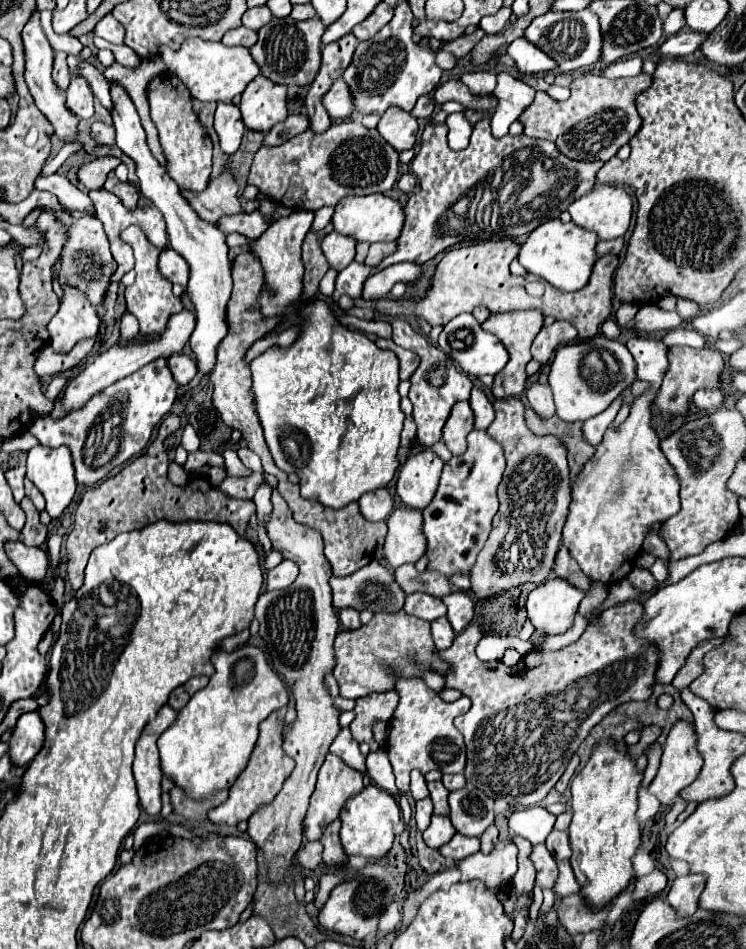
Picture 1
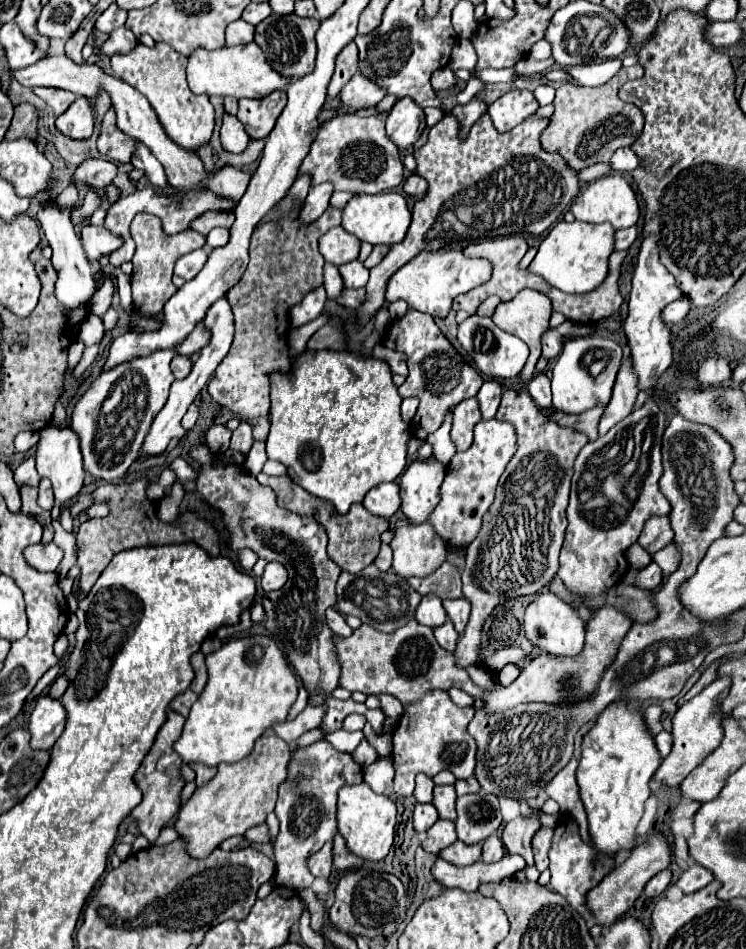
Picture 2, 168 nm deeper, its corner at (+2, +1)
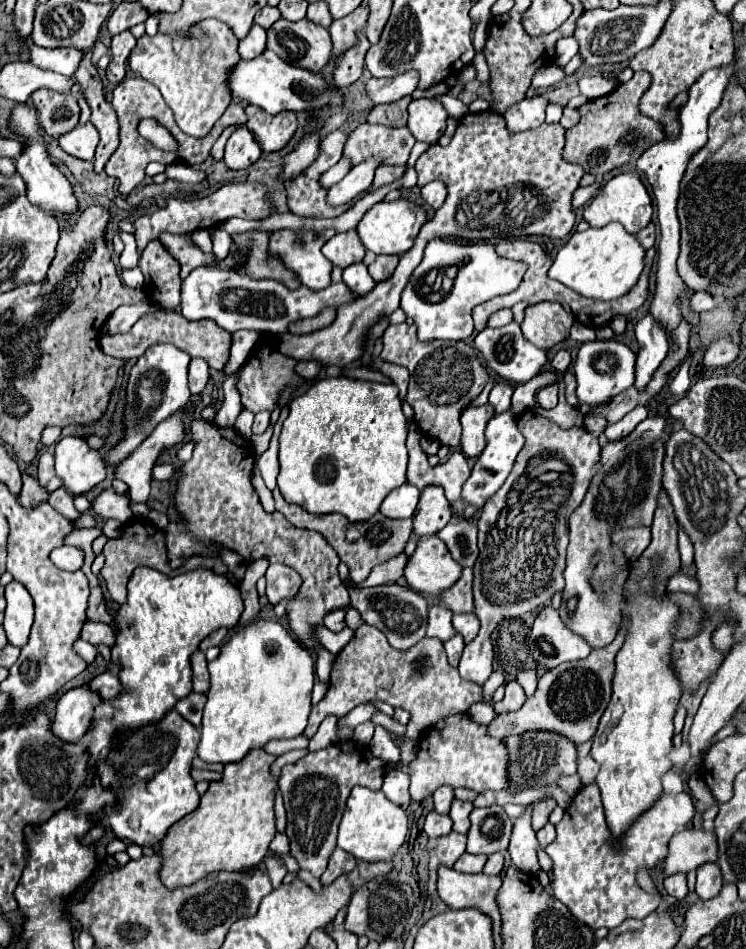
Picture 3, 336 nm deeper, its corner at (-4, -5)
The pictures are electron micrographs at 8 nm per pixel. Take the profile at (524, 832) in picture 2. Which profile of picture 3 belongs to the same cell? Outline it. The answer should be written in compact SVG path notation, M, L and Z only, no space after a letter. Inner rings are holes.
M547 797L547 799L541 799L533 805L533 829L539 831L547 821L549 821L549 813L557 807L555 799Z

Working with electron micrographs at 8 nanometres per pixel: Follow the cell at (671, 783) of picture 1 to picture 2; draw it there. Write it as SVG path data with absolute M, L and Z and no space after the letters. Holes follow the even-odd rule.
M729 677L715 679L711 685L707 685L699 695L683 703L677 713L673 715L673 749L671 753L661 761L659 769L655 771L653 779L659 781L665 787L677 787L693 769L695 765L701 765L701 761L721 743L723 739L723 729L721 729L721 697L729 693Z

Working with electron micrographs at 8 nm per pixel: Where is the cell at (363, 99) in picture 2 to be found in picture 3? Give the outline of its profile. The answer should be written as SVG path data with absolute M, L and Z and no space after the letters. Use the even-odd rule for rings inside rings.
M407 71L403 75L391 77L391 79L369 79L367 93L377 105L379 103L393 103L405 95L411 95L417 89L417 85L419 85L419 73Z

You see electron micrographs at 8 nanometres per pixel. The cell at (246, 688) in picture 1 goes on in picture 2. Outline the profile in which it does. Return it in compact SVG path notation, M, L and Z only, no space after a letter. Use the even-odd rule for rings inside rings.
M243 637L225 643L219 651L205 657L209 669L209 681L193 703L191 713L185 721L181 737L173 743L173 751L183 763L203 763L215 767L219 763L235 763L247 757L253 749L255 739L271 727L275 721L285 721L289 707L297 699L297 677L293 675L283 651L269 637Z

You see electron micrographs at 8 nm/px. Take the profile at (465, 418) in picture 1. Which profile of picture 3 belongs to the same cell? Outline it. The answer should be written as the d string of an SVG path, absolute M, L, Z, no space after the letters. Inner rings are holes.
M487 403L481 407L467 407L461 413L461 425L463 425L463 435L461 435L461 451L465 457L475 459L481 455L485 447L485 425L487 421L495 415L495 409Z

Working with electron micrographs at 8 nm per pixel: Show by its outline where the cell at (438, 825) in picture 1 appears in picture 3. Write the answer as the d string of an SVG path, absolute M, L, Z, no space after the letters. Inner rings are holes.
M451 831L449 835L439 837L439 845L437 845L439 861L445 867L453 867L455 861L465 853L465 843L467 843L467 837L457 831Z

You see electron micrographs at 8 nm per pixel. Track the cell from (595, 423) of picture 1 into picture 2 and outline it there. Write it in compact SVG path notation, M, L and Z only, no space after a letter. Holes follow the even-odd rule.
M627 359L617 375L615 387L613 387L613 397L609 405L605 407L605 413L599 421L599 435L605 435L617 421L627 417L631 413L631 407L637 397L637 375L633 373L631 359Z

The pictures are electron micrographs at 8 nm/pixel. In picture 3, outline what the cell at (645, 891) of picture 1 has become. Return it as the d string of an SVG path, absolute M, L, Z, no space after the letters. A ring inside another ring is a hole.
M675 873L675 875L669 875L665 877L663 881L663 887L669 895L673 895L675 899L683 899L687 895L687 875L685 873Z

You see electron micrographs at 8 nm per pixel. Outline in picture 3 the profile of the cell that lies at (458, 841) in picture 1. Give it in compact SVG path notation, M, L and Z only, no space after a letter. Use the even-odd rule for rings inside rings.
M463 853L461 859L455 863L453 869L455 869L455 871L461 871L461 873L481 873L485 861L487 861L487 857L483 857L483 855Z

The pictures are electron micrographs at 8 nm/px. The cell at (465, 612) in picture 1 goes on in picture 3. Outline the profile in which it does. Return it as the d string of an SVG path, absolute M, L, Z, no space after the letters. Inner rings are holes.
M465 613L465 615L453 615L453 627L459 635L463 635L465 643L473 641L475 635L479 633L479 619L473 613Z

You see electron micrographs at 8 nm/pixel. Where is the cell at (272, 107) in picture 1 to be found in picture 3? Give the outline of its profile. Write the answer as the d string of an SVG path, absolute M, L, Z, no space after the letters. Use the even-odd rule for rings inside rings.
M247 105L245 113L249 117L247 127L255 133L255 139L265 153L281 151L297 131L297 115L291 111L269 115L261 111L261 107Z

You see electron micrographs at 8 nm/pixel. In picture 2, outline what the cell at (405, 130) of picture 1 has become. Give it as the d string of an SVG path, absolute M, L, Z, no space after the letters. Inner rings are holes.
M409 97L399 99L387 115L385 129L389 139L403 151L411 149L413 143L425 129L425 115L423 109L417 107Z

